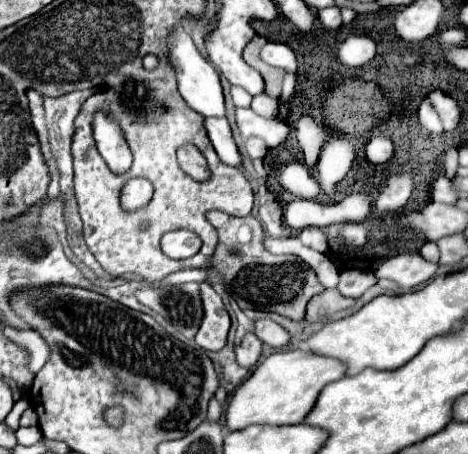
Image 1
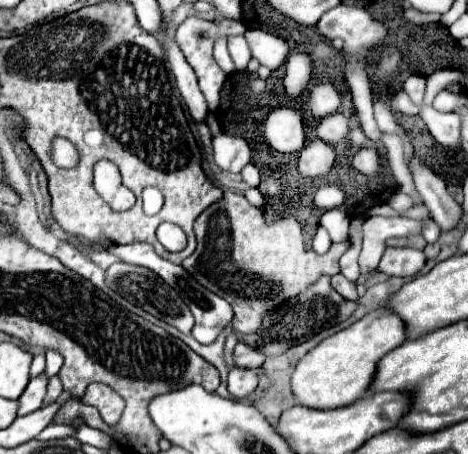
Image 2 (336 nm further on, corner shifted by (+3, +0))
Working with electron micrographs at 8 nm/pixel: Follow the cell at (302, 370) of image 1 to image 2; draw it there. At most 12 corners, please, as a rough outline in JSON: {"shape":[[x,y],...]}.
{"shape":[[367,313],[321,341],[291,377],[297,403],[351,405],[405,323]]}

